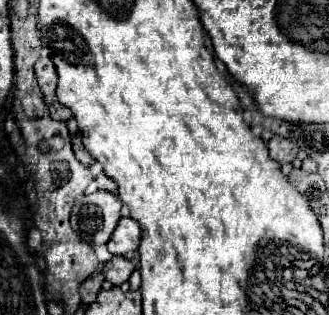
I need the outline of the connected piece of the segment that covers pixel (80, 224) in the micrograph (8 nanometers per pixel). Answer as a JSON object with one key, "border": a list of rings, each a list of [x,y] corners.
{"border":[[[94,191],[90,195],[82,195],[70,215],[72,229],[80,235],[82,241],[92,247],[108,243],[120,221],[122,201],[108,191]]]}

